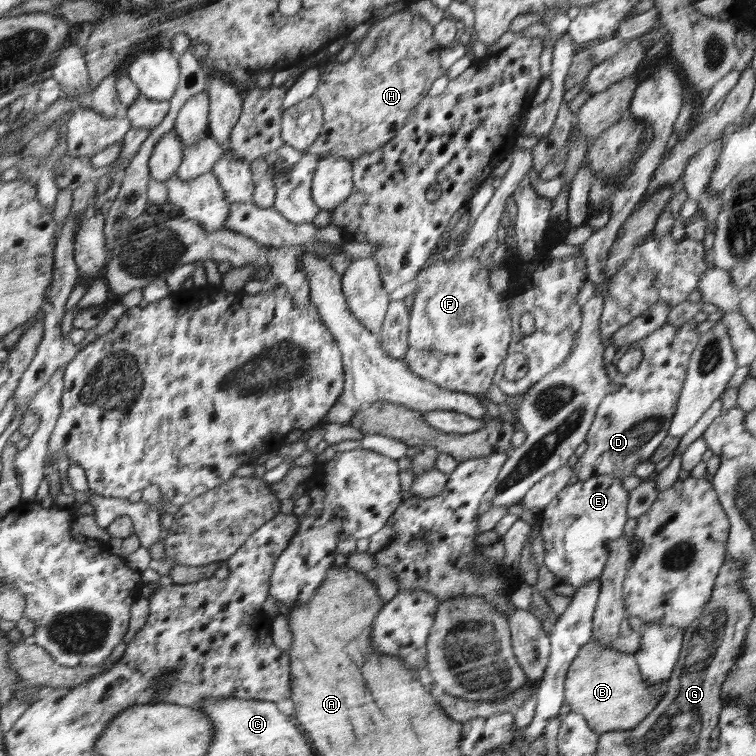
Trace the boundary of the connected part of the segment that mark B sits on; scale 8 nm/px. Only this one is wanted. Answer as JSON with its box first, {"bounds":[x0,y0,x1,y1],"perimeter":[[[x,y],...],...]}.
{"bounds":[565,640,670,720],"perimeter":[[[594,640],[580,648],[565,676],[565,704],[586,720],[644,720],[670,688],[667,680],[660,686],[646,681],[639,663],[632,654],[602,648]]]}

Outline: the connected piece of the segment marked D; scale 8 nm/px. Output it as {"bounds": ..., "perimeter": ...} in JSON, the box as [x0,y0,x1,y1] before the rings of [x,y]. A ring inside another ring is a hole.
{"bounds":[573,320,701,480],"perimeter":[[[695,320],[685,322],[680,326],[667,322],[637,343],[625,344],[617,348],[612,362],[606,365],[606,372],[608,380],[612,384],[620,384],[620,388],[602,399],[586,435],[585,441],[588,447],[582,456],[578,457],[578,461],[573,467],[574,480],[588,480],[598,475],[612,475],[623,479],[625,476],[632,476],[638,464],[650,459],[655,454],[660,443],[667,438],[666,432],[668,432],[674,420],[675,412],[678,410],[678,400],[682,394],[683,384],[686,382],[691,354],[698,346],[701,337],[701,333],[698,332],[698,325],[699,323]],[[637,347],[642,350],[642,361],[638,367],[628,373],[619,373],[616,369],[616,363],[620,357],[625,352],[636,350]]]}

